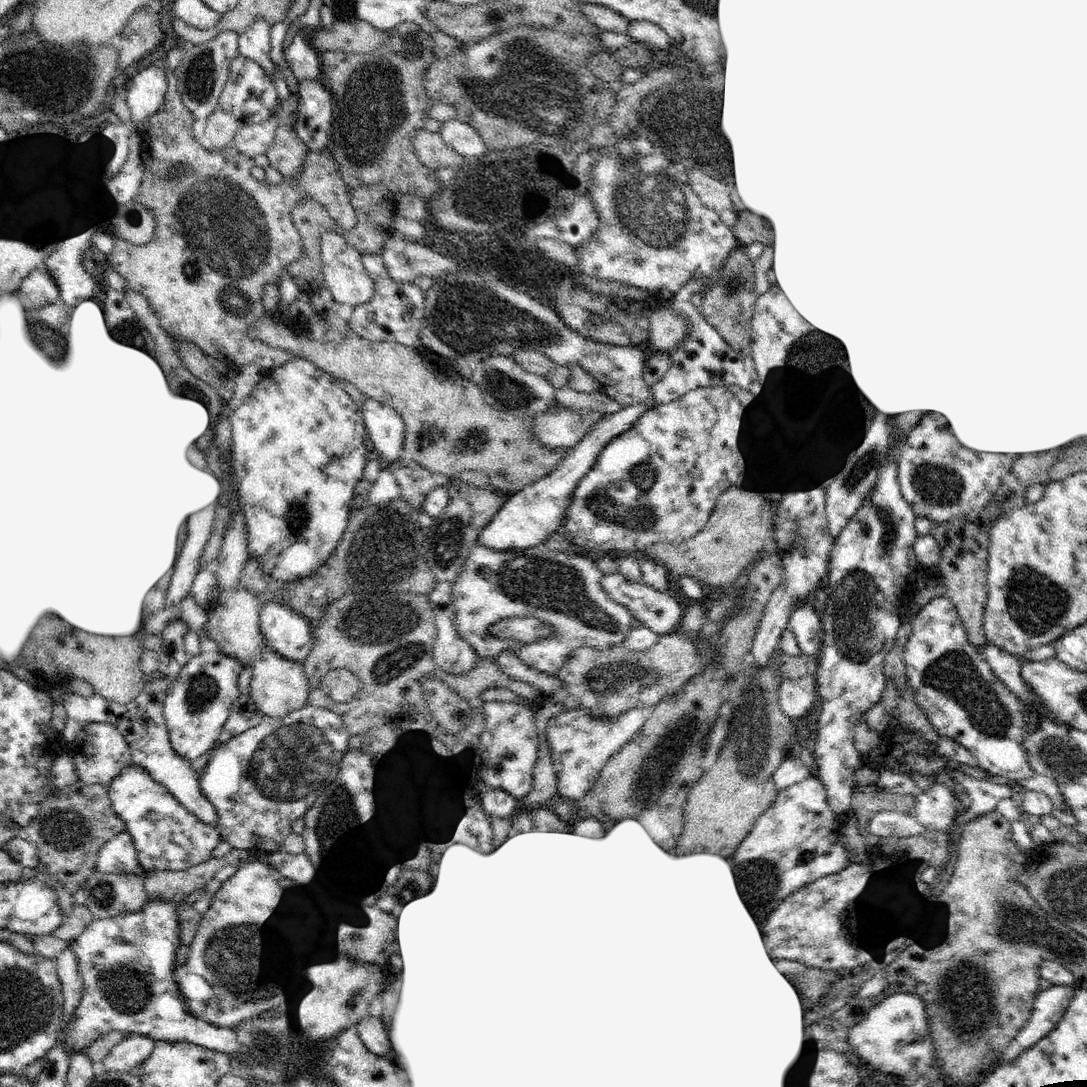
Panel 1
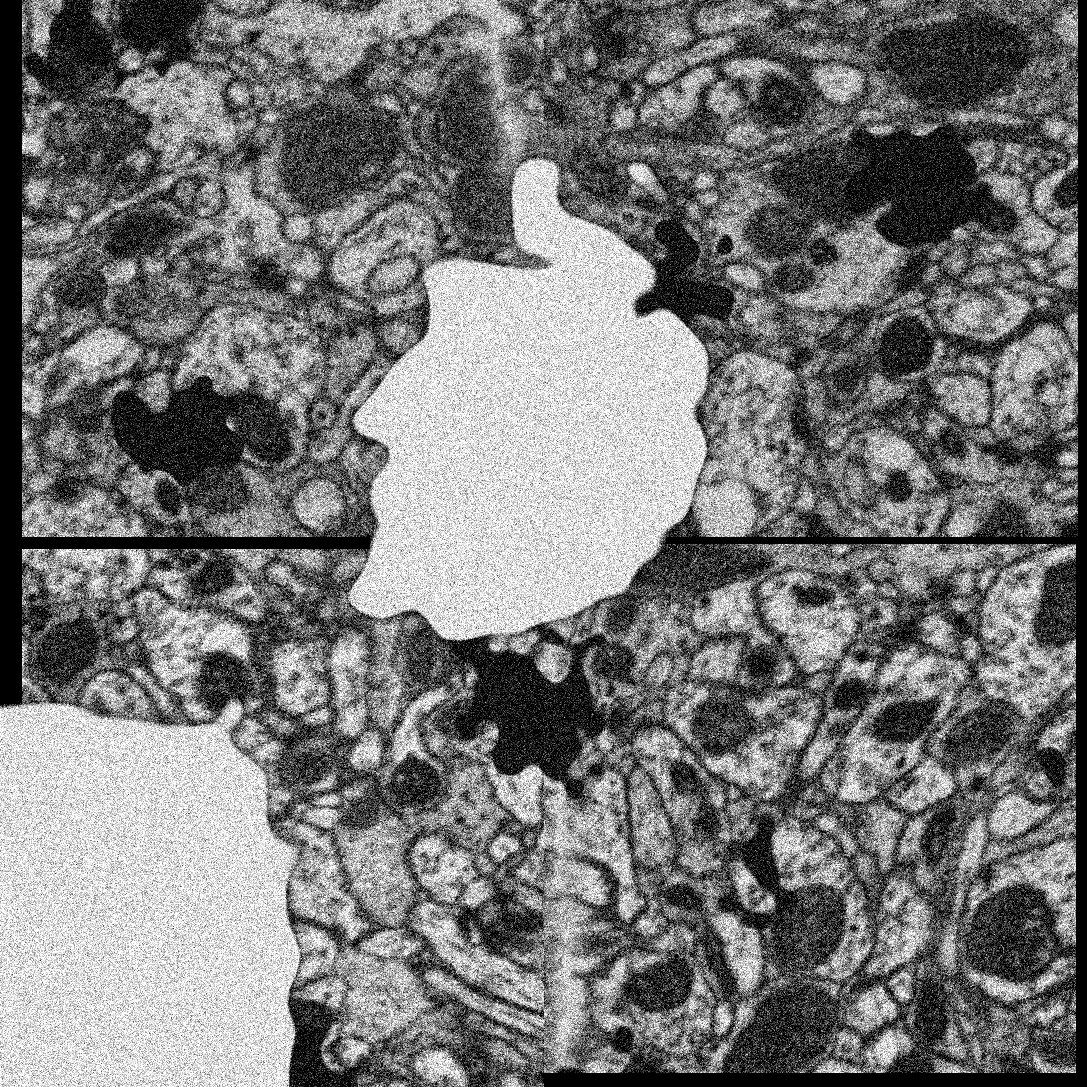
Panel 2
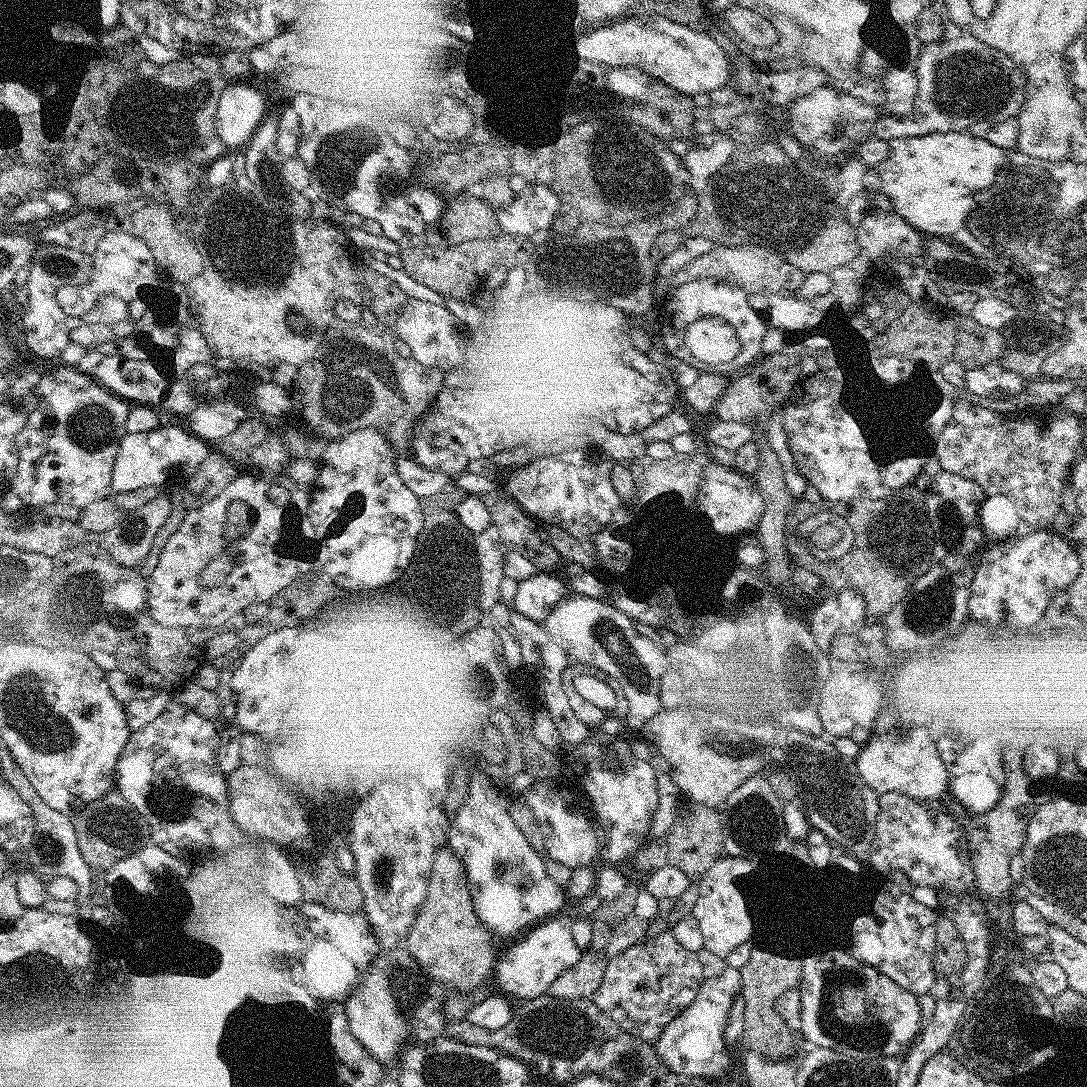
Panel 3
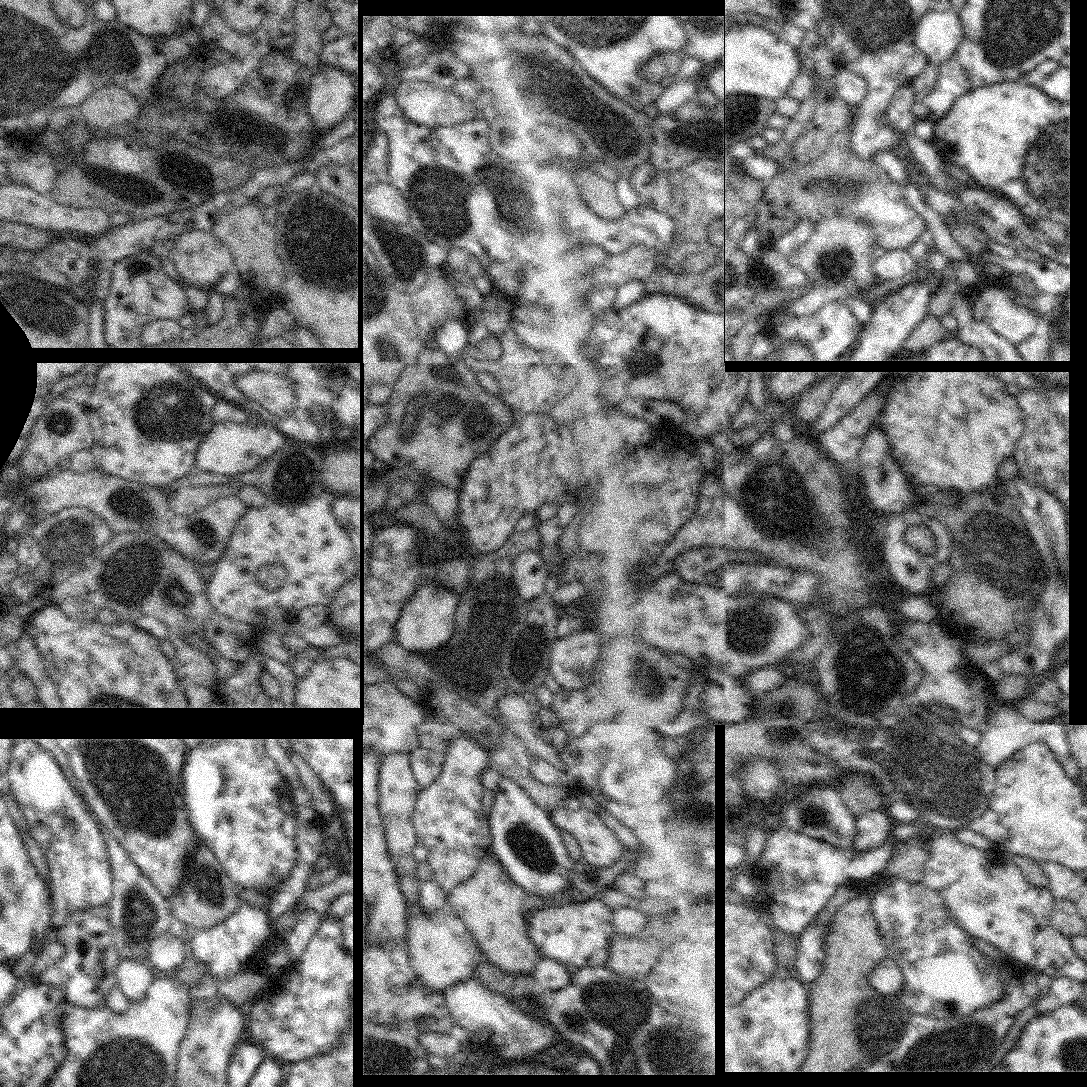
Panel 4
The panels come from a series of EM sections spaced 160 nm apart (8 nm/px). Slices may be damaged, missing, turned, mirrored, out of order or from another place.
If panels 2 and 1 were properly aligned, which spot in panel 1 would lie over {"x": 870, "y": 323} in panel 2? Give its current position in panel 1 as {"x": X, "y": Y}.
{"x": 168, "y": 340}

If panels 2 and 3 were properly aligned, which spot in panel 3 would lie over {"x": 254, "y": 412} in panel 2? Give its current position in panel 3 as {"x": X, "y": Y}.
{"x": 849, "y": 453}

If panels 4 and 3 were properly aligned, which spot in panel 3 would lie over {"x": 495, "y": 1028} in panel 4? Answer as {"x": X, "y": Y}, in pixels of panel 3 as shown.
{"x": 437, "y": 1073}

